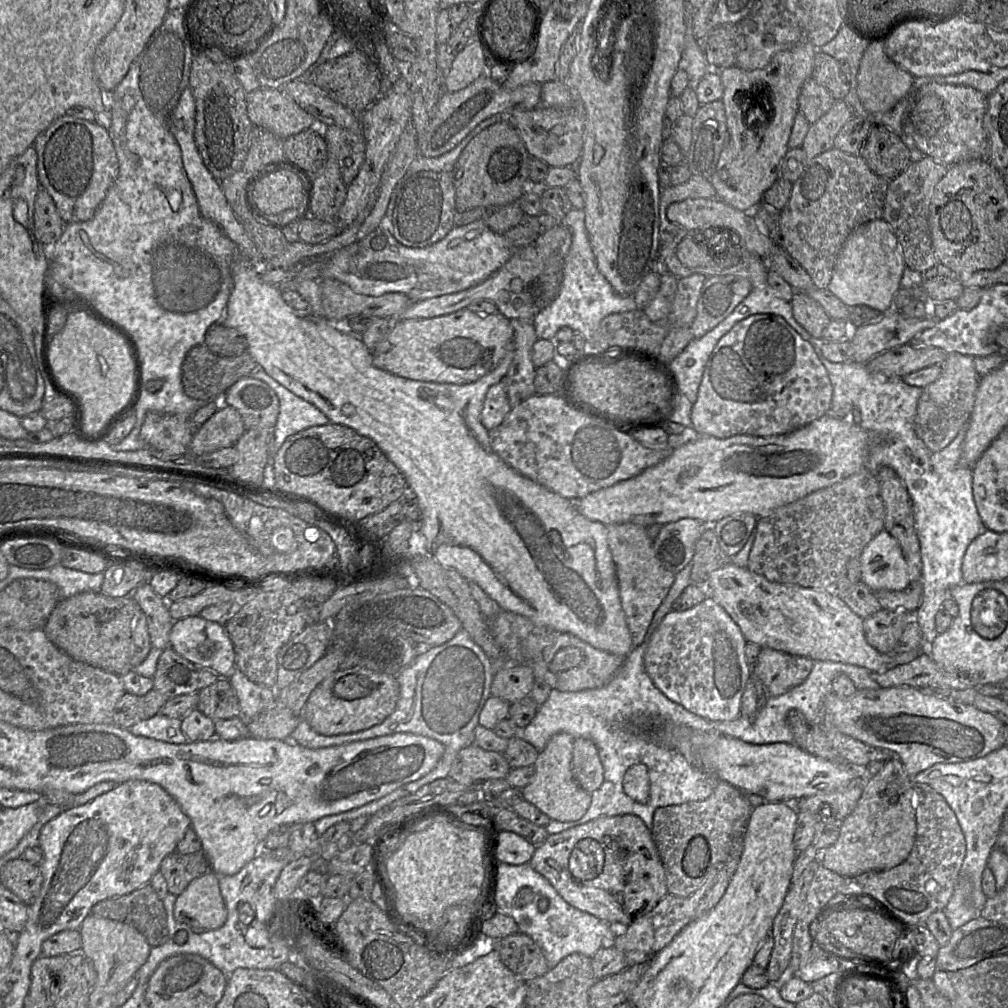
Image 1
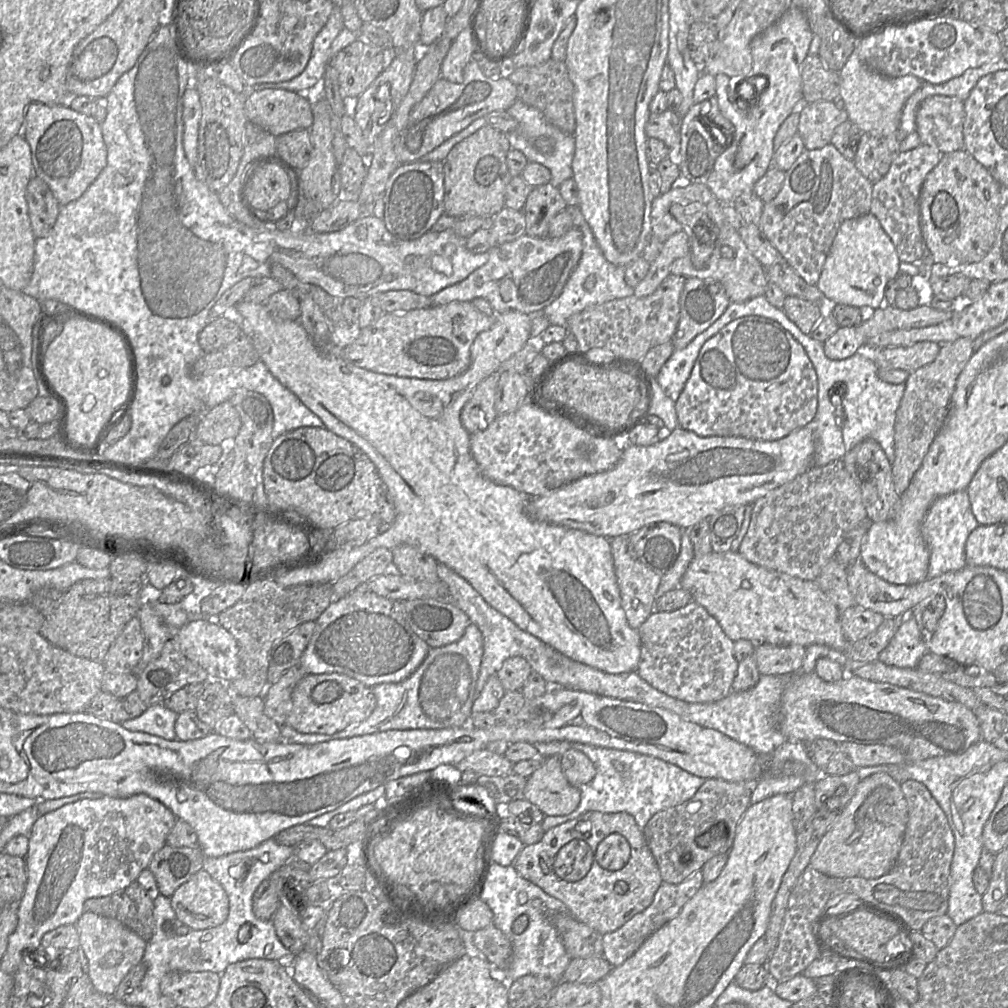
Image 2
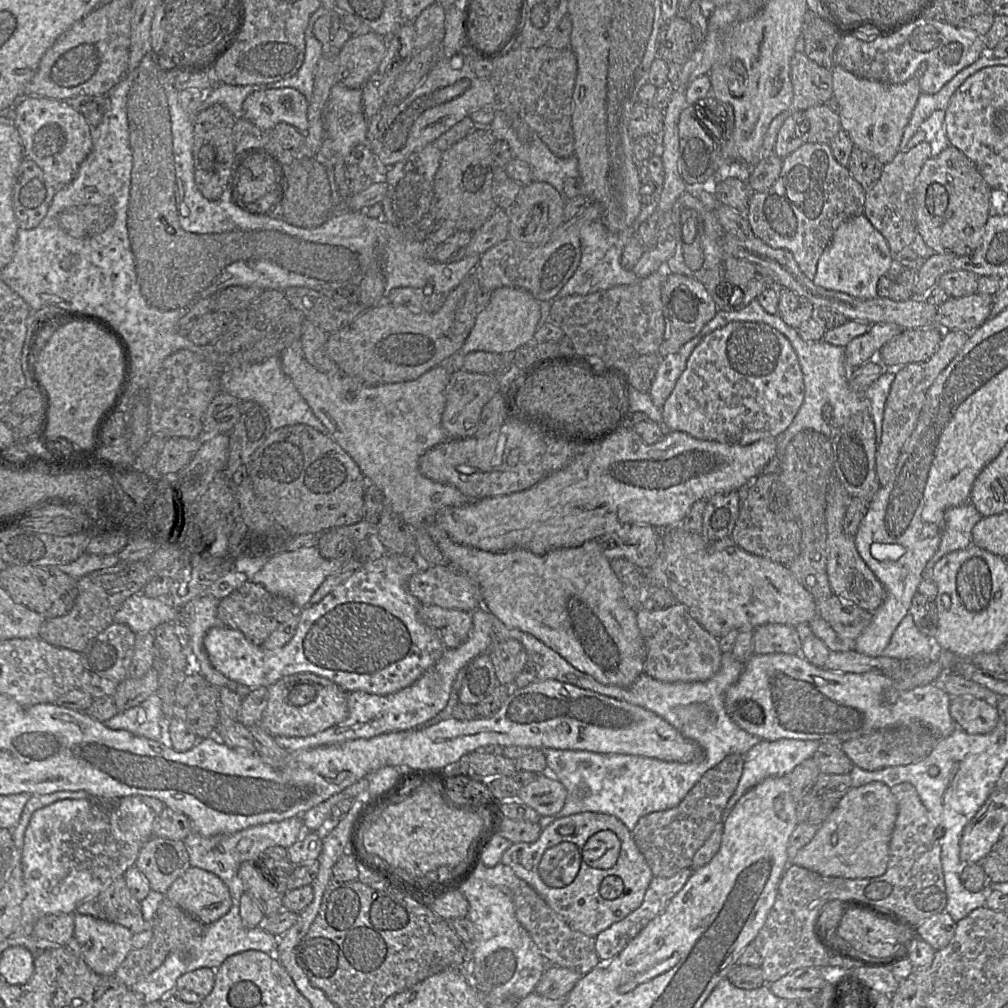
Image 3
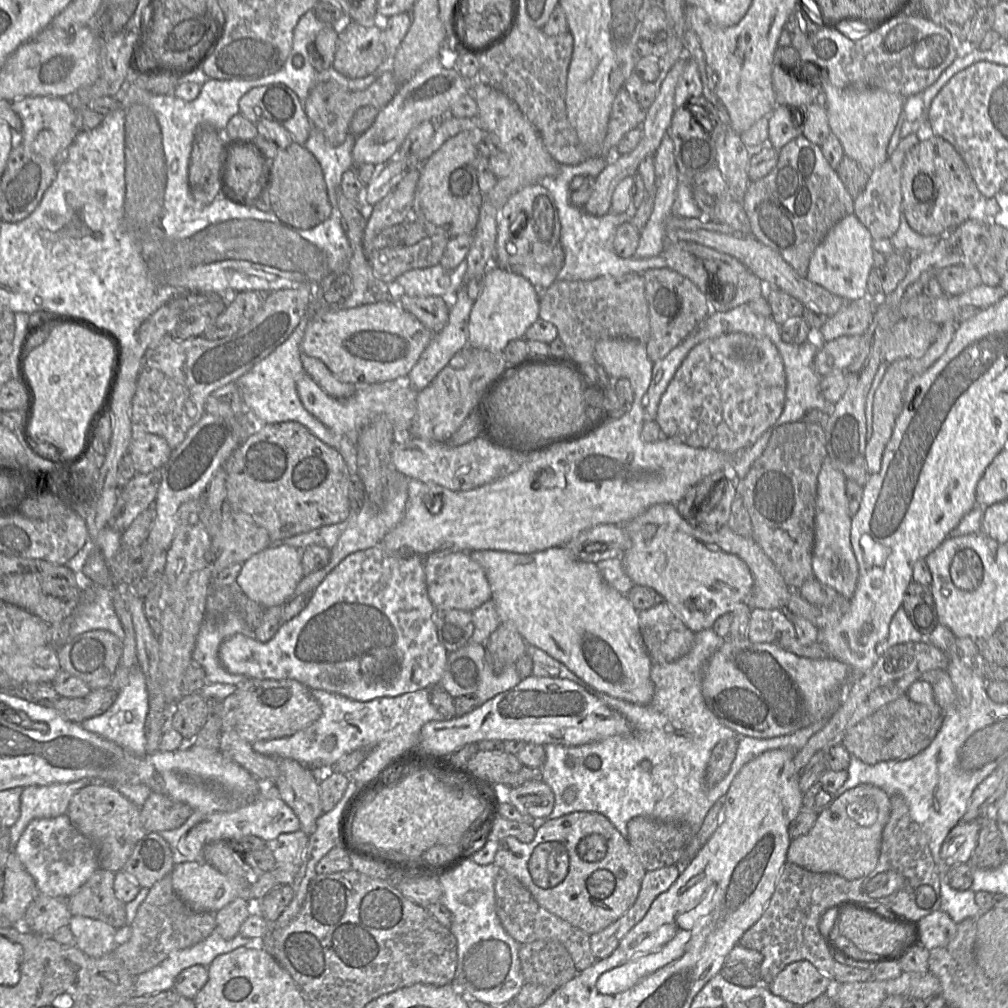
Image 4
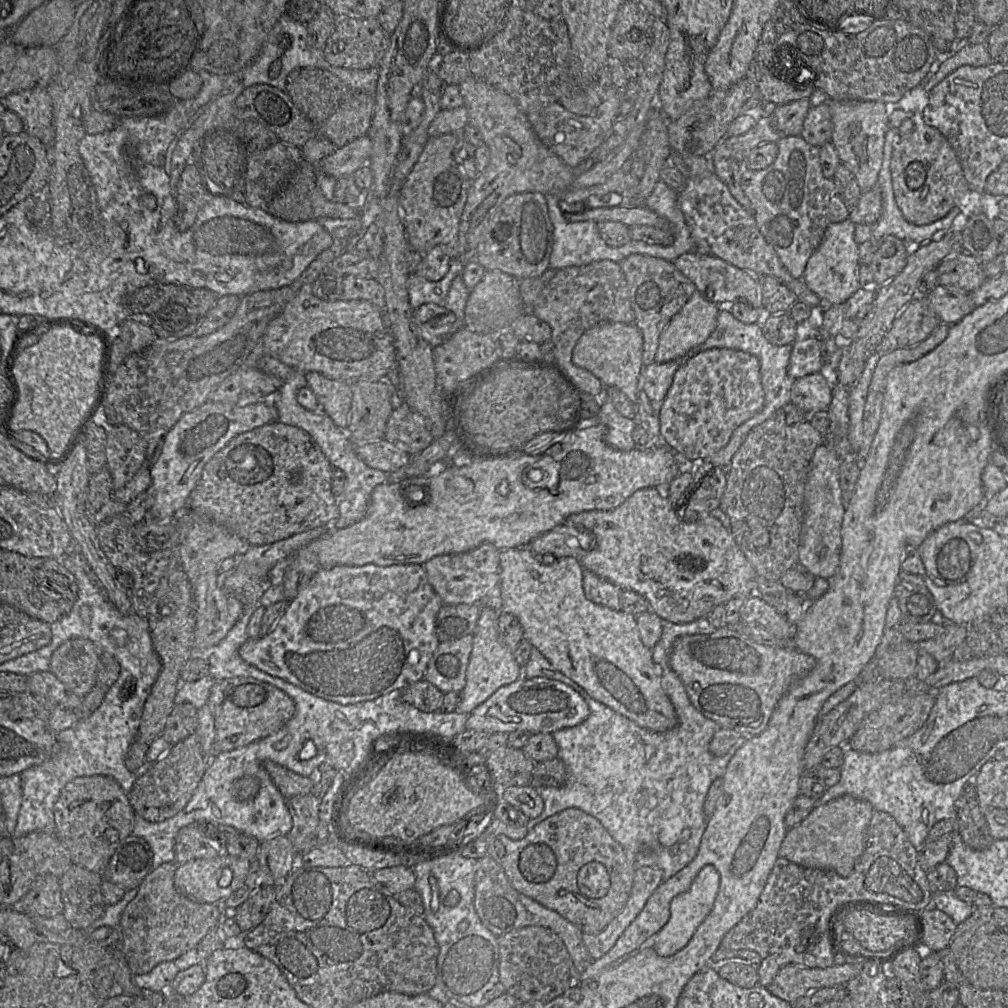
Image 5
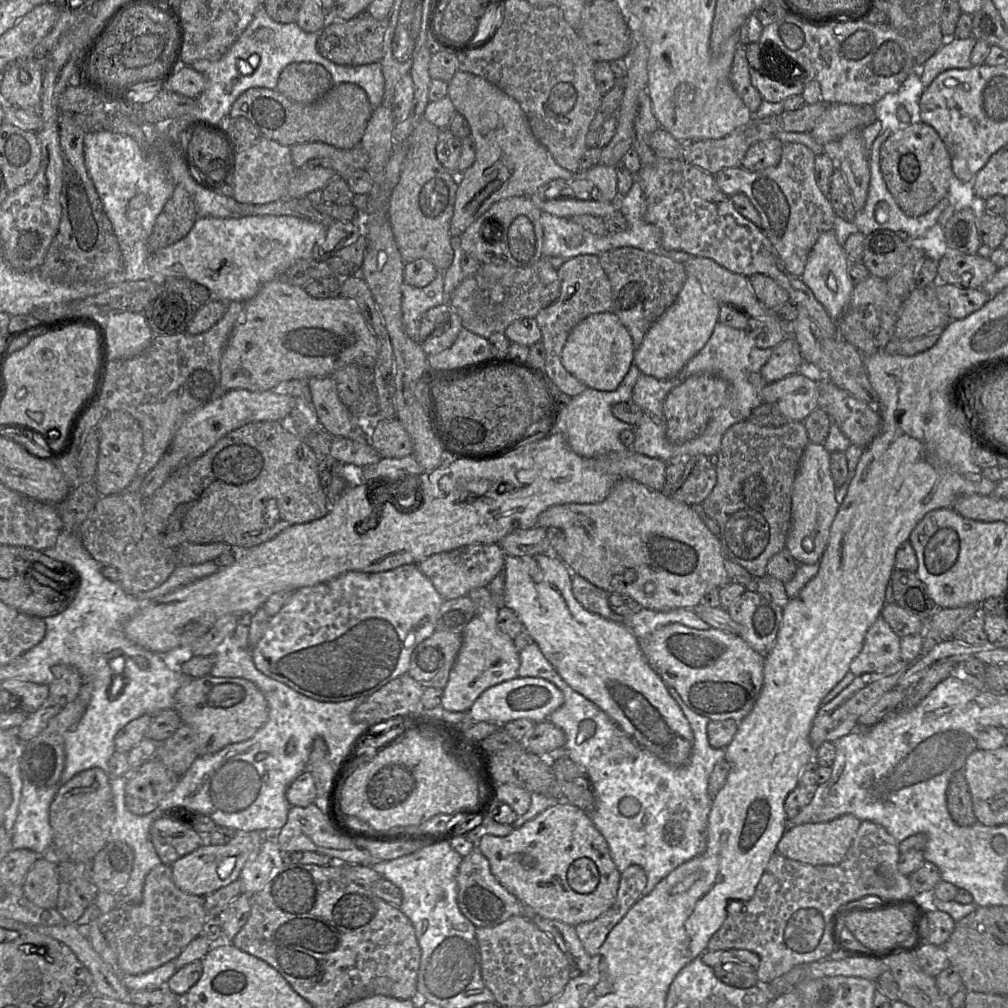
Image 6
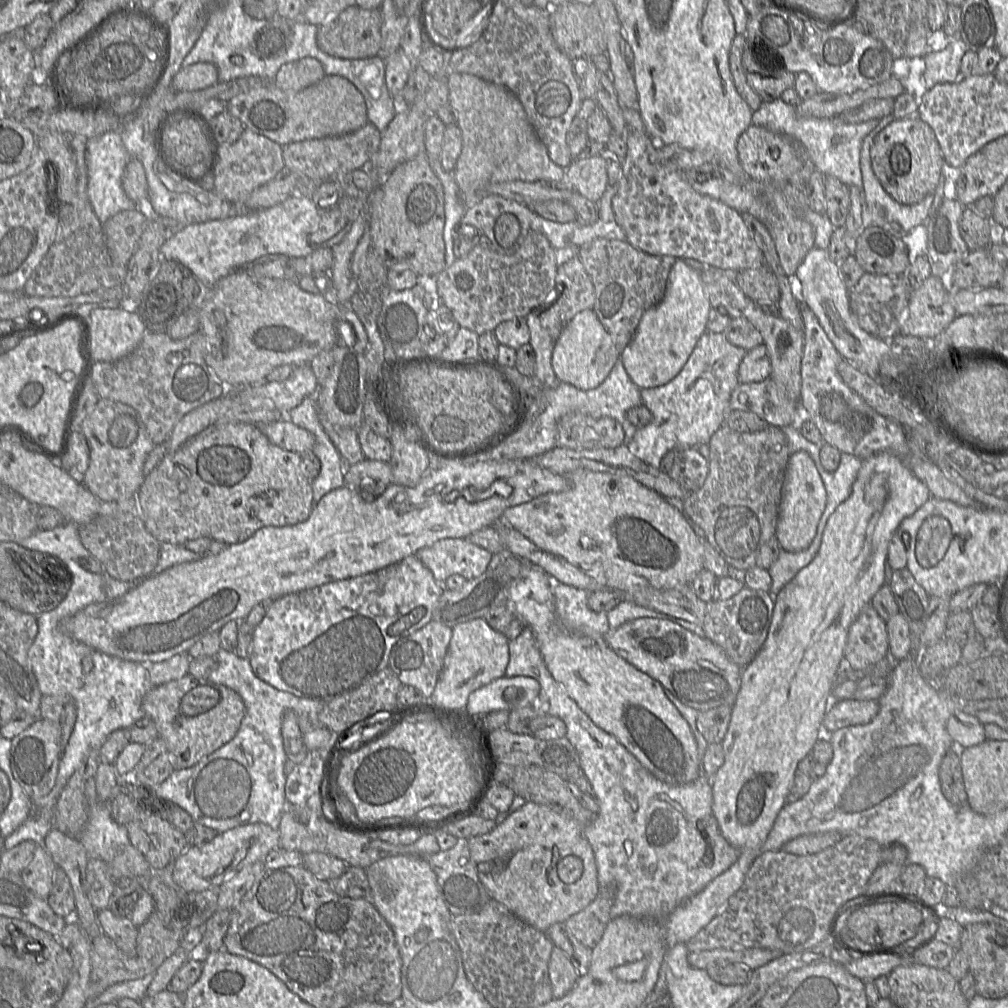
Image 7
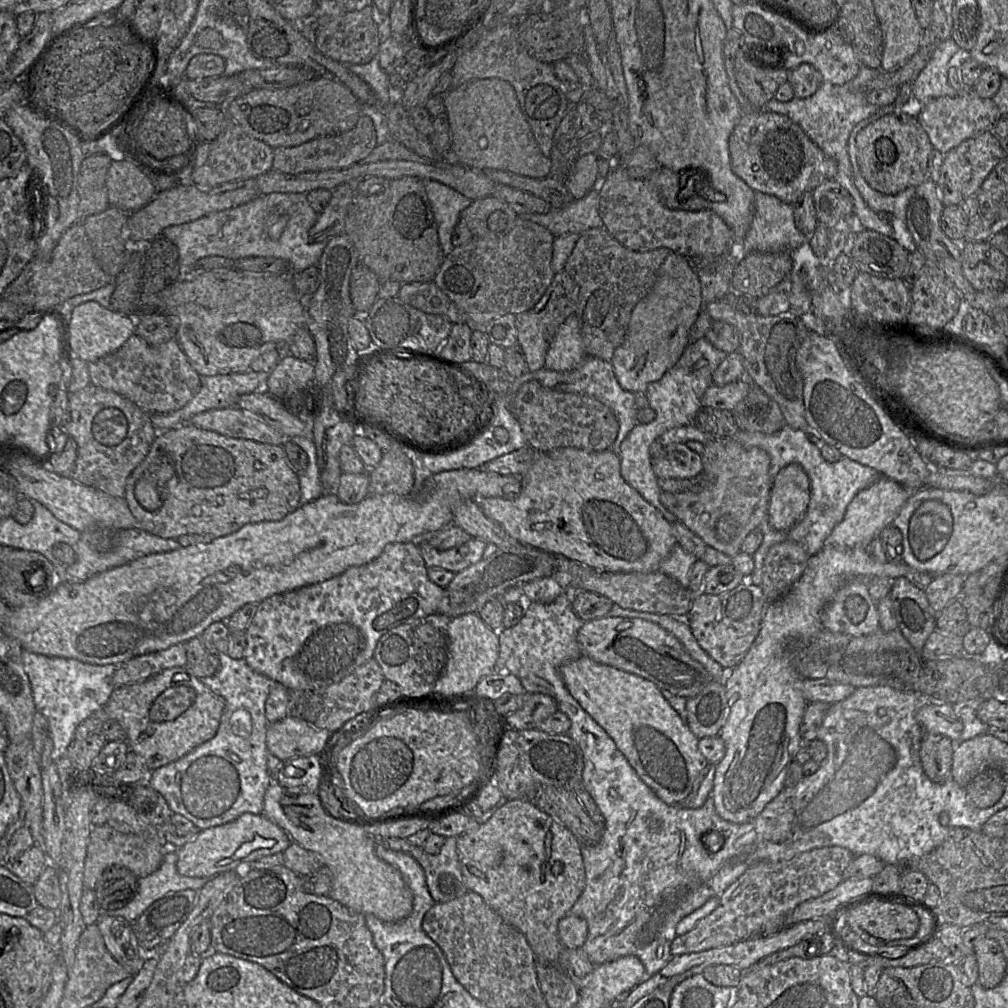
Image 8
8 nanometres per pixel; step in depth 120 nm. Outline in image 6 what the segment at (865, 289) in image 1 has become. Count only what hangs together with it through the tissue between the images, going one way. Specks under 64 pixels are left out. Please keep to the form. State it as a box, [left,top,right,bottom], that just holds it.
[801,229,855,322]

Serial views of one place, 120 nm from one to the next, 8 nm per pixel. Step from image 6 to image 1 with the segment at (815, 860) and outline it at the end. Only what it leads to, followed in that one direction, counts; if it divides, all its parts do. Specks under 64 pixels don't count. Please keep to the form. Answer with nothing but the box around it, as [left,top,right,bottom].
[818,757,915,876]

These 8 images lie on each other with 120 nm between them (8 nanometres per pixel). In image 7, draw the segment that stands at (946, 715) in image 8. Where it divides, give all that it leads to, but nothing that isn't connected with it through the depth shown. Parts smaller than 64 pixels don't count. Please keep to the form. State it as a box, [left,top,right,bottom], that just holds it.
[947,712,986,748]

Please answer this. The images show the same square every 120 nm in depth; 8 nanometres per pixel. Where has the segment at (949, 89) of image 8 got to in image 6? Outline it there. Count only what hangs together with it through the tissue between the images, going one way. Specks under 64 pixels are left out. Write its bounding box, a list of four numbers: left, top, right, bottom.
[921,37,977,89]

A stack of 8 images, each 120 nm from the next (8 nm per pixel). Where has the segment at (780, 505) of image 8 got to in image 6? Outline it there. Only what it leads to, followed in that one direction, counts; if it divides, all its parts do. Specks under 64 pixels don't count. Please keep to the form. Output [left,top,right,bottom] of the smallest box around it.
[786,443,838,564]

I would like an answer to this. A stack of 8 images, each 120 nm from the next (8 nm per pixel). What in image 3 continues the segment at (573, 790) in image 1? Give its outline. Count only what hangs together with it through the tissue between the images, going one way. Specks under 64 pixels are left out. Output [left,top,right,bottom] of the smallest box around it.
[516,772,566,816]

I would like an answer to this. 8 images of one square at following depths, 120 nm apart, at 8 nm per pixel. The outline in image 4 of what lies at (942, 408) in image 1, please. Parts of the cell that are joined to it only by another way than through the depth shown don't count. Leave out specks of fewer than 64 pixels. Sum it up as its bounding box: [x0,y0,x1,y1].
[865,322,956,475]

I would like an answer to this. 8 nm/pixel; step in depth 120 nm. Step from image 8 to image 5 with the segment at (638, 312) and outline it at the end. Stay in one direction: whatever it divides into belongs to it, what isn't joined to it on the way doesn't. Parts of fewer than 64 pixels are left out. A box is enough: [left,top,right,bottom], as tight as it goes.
[654,289,719,362]

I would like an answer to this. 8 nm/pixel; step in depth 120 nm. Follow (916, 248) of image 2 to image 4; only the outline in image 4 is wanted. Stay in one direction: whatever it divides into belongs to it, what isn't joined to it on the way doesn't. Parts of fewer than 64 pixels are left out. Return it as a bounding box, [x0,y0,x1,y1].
[854,134,920,239]

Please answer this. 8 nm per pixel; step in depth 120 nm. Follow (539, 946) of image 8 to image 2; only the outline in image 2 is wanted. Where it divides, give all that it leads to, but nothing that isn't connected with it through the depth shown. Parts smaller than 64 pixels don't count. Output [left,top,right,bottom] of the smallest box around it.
[512,811,663,935]

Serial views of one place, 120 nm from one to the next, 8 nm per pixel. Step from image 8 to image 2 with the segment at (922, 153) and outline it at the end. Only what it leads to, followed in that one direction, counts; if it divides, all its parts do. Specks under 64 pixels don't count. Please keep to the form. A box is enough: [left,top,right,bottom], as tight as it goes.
[920,149,1001,267]

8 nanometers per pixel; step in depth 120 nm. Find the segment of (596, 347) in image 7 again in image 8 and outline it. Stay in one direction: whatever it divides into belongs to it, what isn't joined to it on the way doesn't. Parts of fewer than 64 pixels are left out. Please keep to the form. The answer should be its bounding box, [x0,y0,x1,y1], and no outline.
[545,313,586,371]

